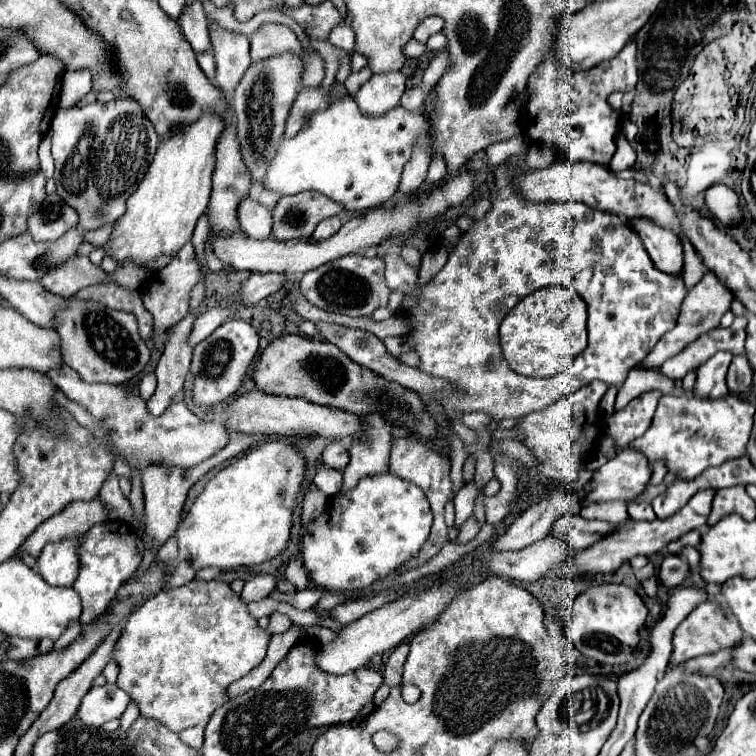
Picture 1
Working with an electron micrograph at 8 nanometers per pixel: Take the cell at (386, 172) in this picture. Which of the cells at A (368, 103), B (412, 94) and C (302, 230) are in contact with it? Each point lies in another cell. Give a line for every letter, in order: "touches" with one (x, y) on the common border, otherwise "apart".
A: touches (370, 116)
B: touches (408, 110)
C: touches (321, 193)

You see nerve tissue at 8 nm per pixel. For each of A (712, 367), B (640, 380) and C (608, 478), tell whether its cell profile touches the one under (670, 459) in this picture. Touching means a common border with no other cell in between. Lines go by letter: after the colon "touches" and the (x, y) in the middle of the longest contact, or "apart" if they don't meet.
A: touches (710, 397)
B: touches (678, 395)
C: touches (640, 454)

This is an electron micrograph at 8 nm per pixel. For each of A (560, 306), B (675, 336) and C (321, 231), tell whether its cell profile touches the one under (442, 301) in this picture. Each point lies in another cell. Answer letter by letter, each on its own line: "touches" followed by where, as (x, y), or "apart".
A: touches (517, 304)
B: touches (657, 342)
C: apart

